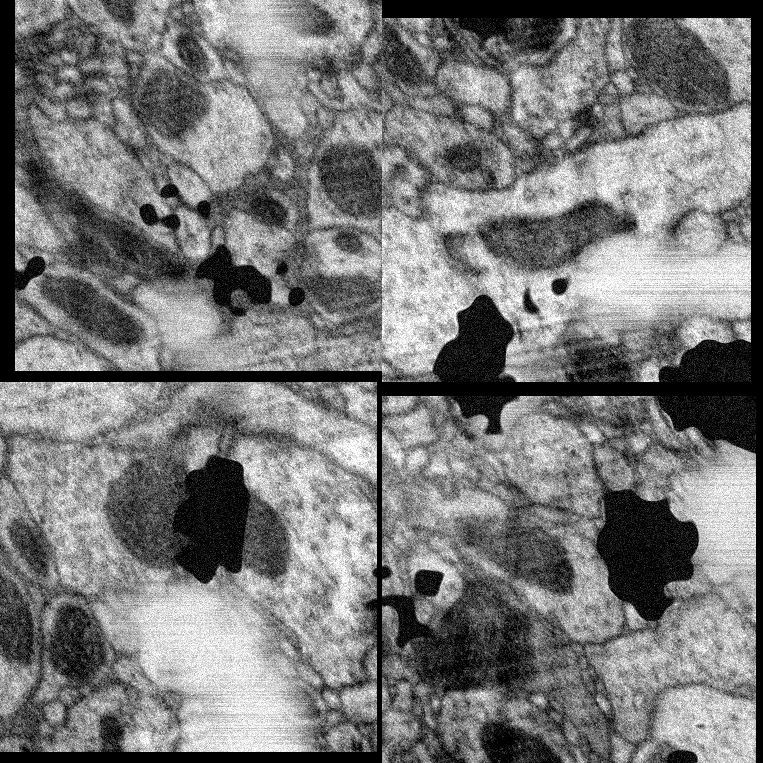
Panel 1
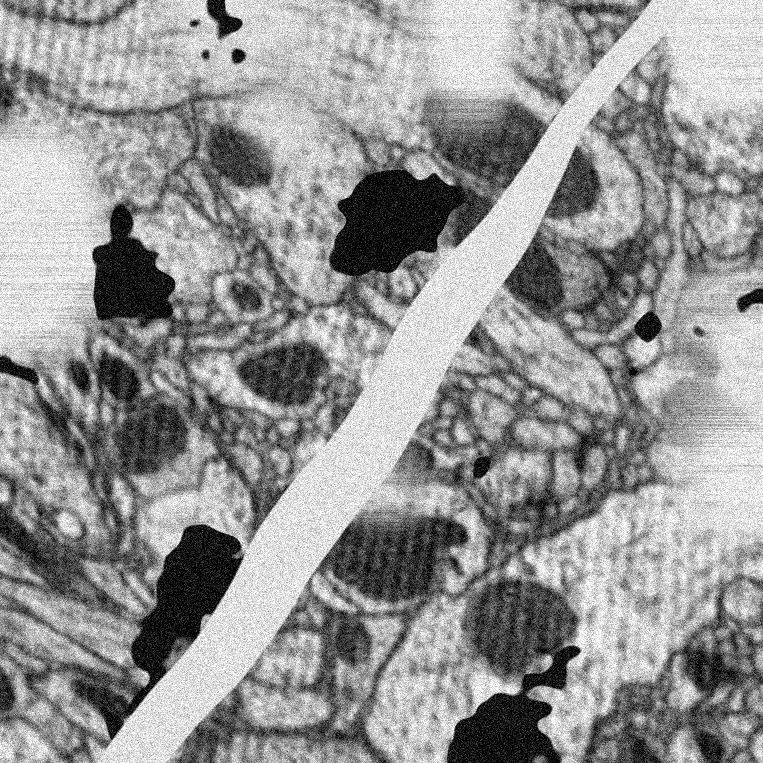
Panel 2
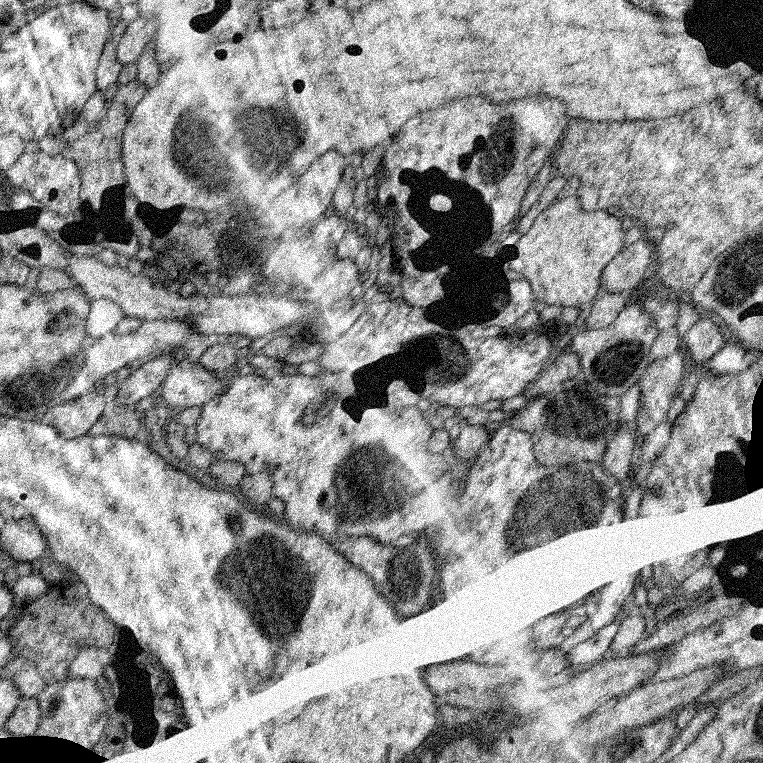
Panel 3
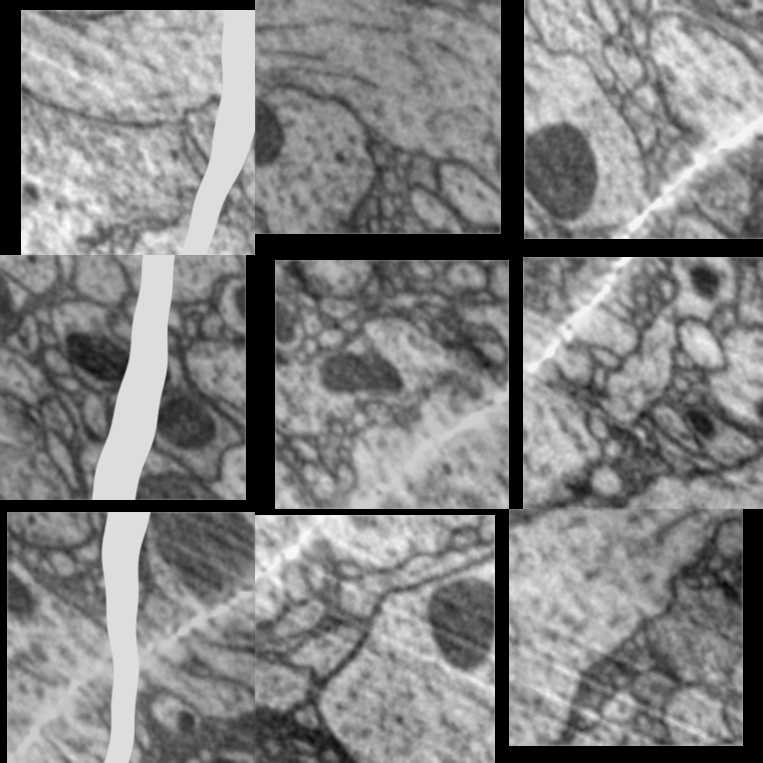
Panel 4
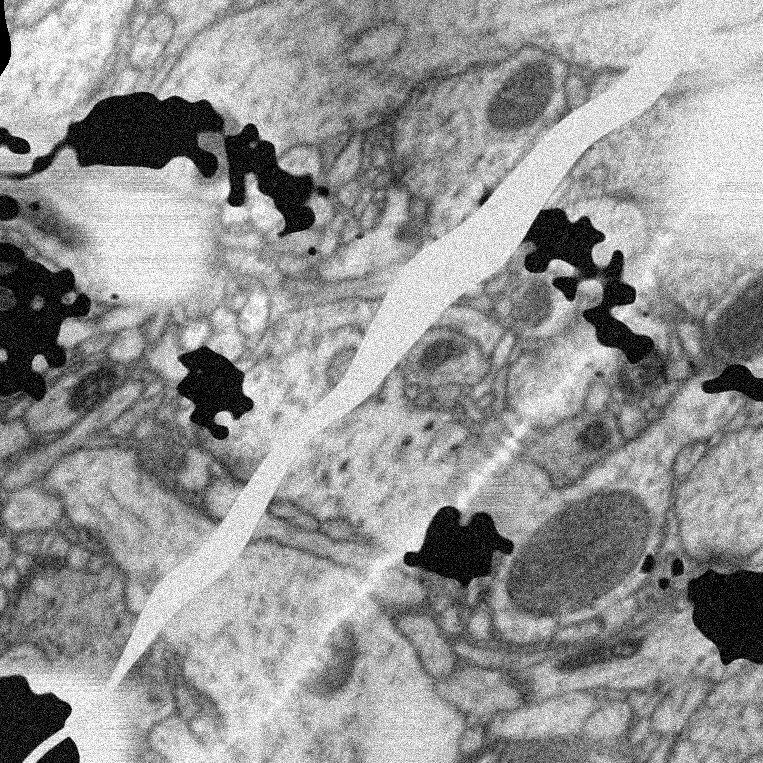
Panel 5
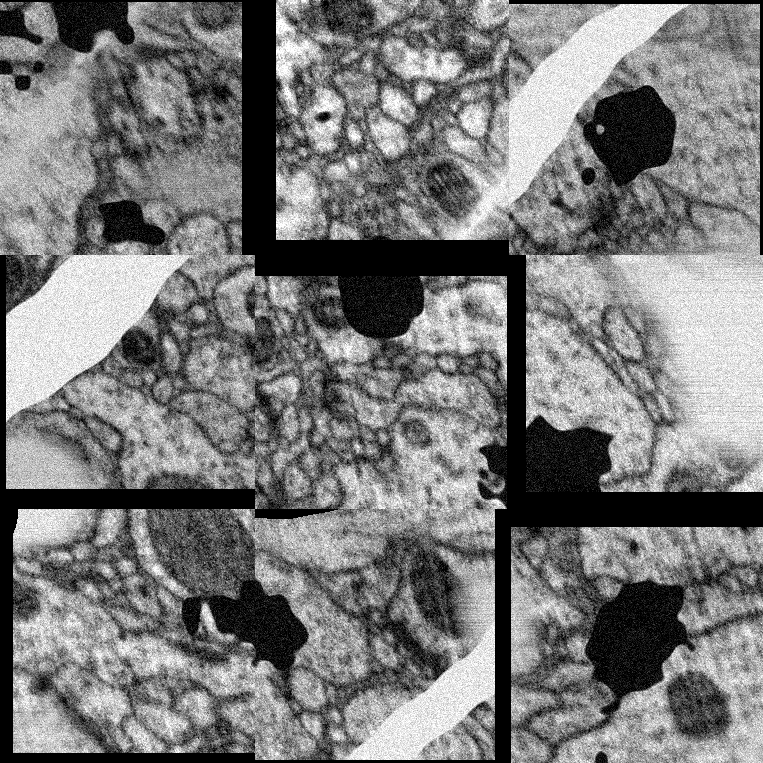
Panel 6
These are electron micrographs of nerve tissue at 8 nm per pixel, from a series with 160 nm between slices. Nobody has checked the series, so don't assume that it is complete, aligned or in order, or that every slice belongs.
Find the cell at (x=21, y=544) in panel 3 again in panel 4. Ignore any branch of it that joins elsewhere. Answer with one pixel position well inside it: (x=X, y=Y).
(x=737, y=540)

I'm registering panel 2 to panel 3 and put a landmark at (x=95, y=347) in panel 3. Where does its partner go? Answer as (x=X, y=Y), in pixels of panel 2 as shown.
(x=667, y=380)

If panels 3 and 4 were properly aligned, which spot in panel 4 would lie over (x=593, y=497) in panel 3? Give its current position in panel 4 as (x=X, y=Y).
(x=181, y=531)

